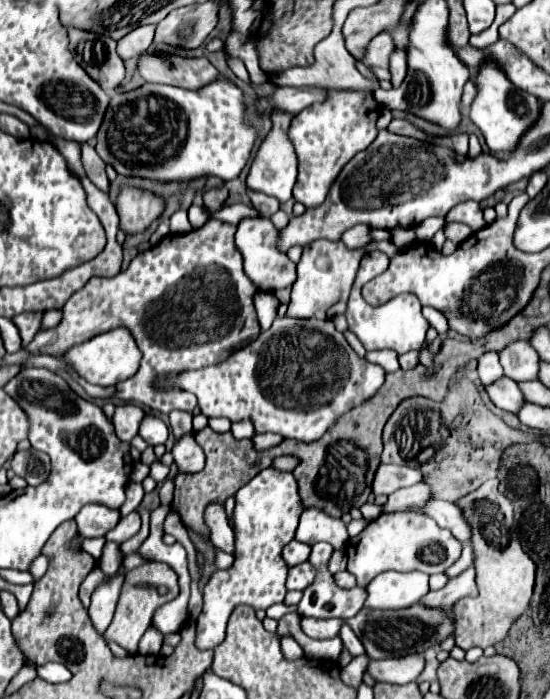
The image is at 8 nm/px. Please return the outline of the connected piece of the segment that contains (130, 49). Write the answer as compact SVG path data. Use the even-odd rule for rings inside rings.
M143 25L143 27L137 27L135 31L127 33L123 39L119 39L117 41L119 57L123 61L127 61L131 57L141 57L151 47L153 31L155 31L155 25Z

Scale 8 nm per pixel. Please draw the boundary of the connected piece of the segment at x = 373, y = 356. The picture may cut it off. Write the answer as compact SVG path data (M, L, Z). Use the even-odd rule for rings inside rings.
M369 351L369 353L365 355L365 359L383 365L385 373L399 369L399 361L397 361L397 353L395 353L395 351Z

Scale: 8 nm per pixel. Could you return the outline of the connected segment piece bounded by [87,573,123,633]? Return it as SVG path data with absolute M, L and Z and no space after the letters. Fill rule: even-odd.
M123 573L111 577L109 581L101 583L93 597L91 597L91 605L89 605L89 619L95 625L95 629L99 633L105 633L105 629L109 627L113 613L115 613L115 603L119 599L119 591L123 585Z

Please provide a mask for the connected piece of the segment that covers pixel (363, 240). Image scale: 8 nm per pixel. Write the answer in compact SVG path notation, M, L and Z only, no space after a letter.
M355 225L355 227L351 227L349 231L343 233L341 241L347 245L347 249L365 247L365 245L369 245L373 241L371 239L371 227L369 225Z

